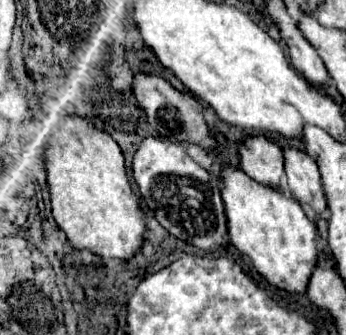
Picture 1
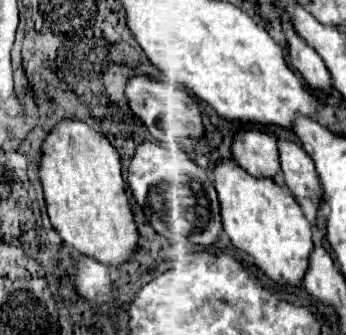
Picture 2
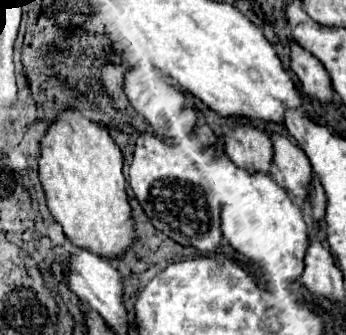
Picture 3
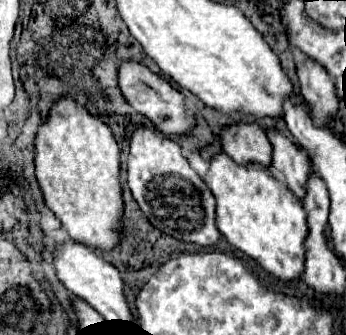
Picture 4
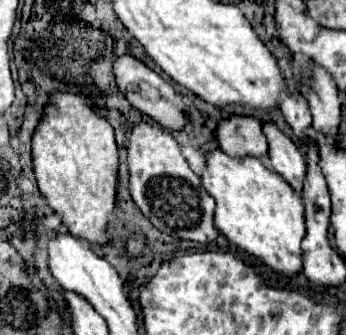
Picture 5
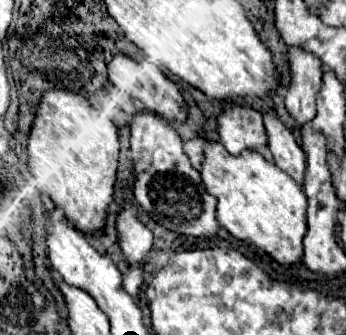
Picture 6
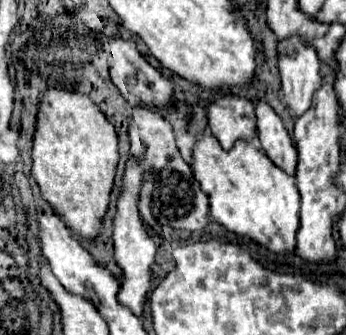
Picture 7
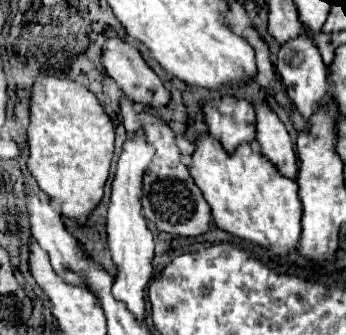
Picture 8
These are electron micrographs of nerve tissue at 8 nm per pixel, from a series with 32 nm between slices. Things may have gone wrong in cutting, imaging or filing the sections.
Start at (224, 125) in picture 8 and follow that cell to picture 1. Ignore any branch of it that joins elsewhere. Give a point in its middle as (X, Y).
(262, 160)

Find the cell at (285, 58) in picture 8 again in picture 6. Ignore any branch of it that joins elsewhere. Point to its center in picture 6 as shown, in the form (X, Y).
(306, 69)

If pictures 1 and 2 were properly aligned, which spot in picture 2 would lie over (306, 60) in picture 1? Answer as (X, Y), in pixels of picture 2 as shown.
(304, 58)

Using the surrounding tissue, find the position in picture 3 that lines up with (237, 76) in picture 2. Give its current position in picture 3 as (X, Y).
(235, 78)

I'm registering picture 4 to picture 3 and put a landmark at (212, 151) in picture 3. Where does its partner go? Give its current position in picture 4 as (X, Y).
(215, 153)

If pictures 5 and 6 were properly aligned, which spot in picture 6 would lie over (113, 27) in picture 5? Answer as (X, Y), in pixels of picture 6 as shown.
(110, 30)

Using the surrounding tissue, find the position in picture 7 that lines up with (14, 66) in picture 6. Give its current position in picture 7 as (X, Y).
(20, 70)

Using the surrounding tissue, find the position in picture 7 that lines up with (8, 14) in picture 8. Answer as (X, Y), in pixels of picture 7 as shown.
(11, 21)

